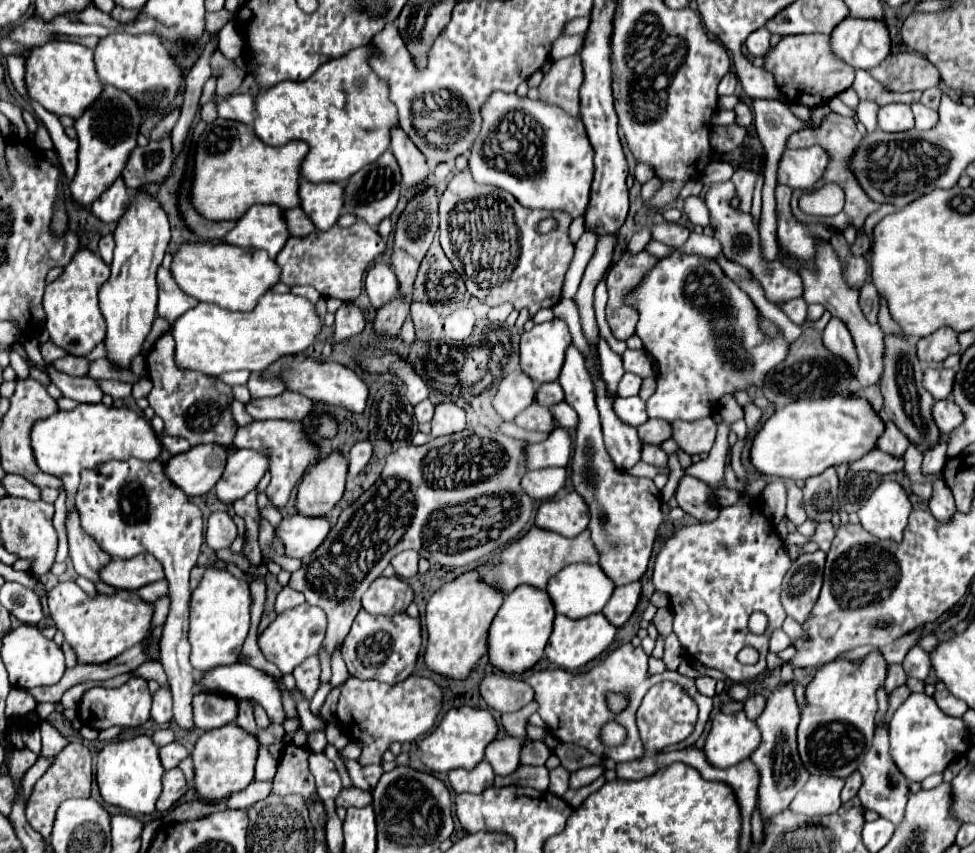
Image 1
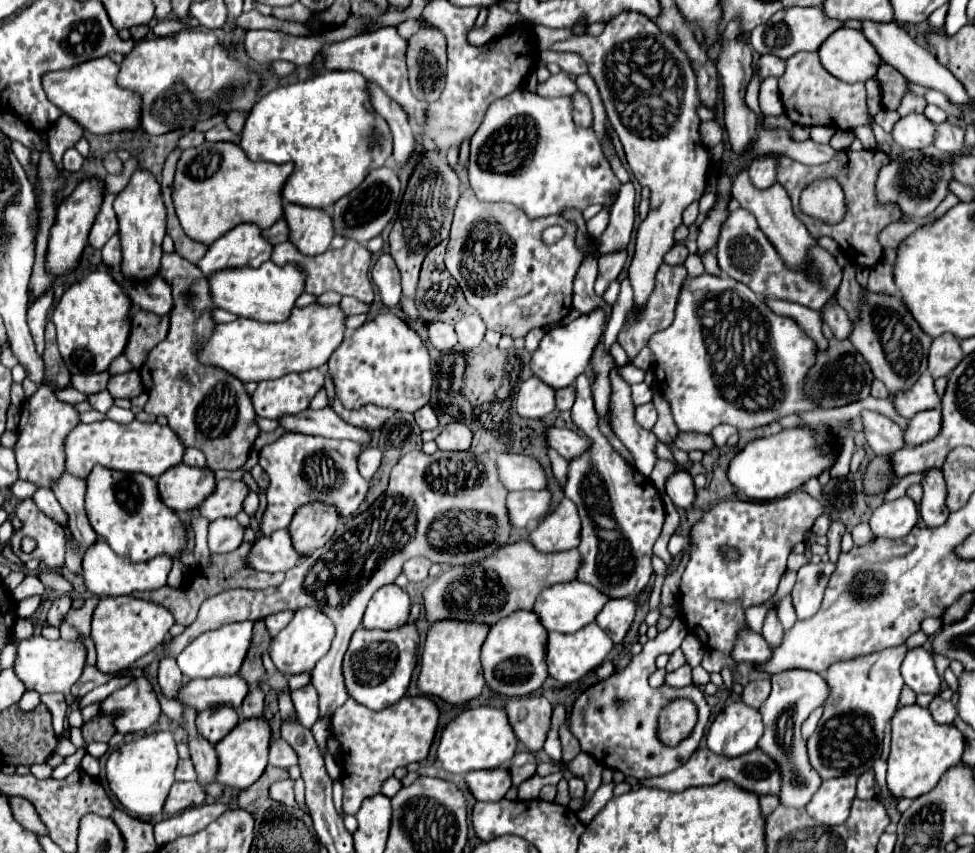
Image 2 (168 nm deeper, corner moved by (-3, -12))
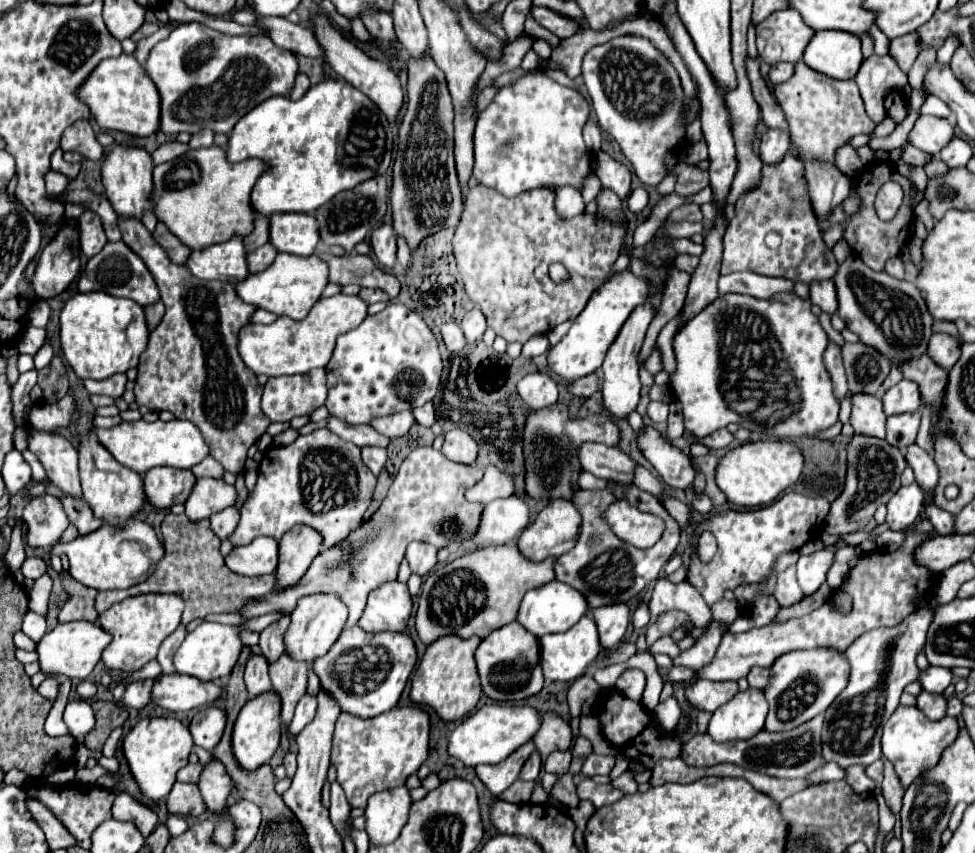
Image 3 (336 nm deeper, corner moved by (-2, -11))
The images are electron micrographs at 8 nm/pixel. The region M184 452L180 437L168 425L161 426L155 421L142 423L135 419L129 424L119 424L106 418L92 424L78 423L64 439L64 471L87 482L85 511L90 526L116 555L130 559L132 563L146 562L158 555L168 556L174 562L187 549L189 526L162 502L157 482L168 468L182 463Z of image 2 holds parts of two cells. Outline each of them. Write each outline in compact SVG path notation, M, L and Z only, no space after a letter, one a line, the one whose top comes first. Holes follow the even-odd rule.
M106 418L102 422L96 421L92 424L78 423L64 439L64 471L71 473L72 476L86 479L95 466L104 466L110 470L141 473L158 479L168 468L182 463L184 452L185 447L180 437L168 425L161 426L155 421L153 423L142 423L136 419L129 424L119 424Z
M95 466L85 482L85 511L90 526L116 555L132 563L146 562L158 555L168 556L173 562L180 559L188 546L189 526L162 502L157 478Z

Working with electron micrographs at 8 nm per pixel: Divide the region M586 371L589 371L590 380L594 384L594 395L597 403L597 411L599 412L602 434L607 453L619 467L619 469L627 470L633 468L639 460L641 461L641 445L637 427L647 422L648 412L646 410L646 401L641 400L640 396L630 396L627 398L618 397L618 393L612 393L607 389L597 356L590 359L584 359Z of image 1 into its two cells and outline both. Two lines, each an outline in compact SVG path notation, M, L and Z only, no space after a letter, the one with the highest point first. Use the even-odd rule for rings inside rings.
M597 356L585 358L584 364L594 384L597 411L607 453L619 469L633 468L639 460L641 461L642 441L639 439L637 427L626 424L615 413L614 402L618 393L612 393L607 389Z
M638 395L627 398L617 397L614 402L615 413L620 420L635 427L641 426L650 418L646 410L646 401L639 397Z

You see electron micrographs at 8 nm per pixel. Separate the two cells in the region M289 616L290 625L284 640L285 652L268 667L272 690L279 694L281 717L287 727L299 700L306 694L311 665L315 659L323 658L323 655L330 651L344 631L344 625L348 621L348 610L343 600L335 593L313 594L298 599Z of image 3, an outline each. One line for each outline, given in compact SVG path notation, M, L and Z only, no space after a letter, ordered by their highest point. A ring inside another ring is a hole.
M335 593L313 594L298 599L290 613L290 625L285 634L285 651L296 662L314 664L315 659L323 658L330 651L348 621L348 610L339 595Z
M286 651L275 663L269 664L268 675L272 690L279 694L281 717L287 727L299 700L306 694L310 669L310 664L296 662Z

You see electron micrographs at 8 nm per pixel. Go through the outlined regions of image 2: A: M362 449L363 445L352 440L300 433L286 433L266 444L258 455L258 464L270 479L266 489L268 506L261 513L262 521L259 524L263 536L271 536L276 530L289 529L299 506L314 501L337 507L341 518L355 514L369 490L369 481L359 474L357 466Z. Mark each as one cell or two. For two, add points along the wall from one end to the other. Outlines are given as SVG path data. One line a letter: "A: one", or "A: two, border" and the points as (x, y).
A: one

